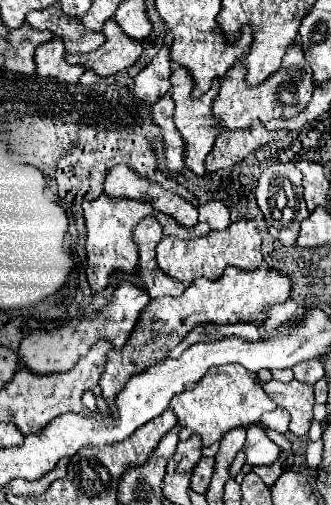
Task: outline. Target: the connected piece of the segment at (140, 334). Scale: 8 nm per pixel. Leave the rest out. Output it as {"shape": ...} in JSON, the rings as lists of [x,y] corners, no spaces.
{"shape":[[[227,267],[223,277],[217,281],[197,279],[179,297],[151,299],[145,311],[141,311],[141,319],[135,325],[125,347],[121,351],[115,349],[109,351],[105,373],[101,377],[101,389],[109,405],[109,413],[117,417],[115,397],[117,393],[121,393],[127,379],[131,379],[139,371],[147,371],[149,365],[163,363],[169,357],[169,351],[177,347],[191,329],[209,323],[217,323],[217,325],[251,323],[255,327],[261,327],[267,319],[269,309],[289,299],[289,291],[291,291],[291,279],[281,271],[269,267],[259,267],[255,271]]]}

